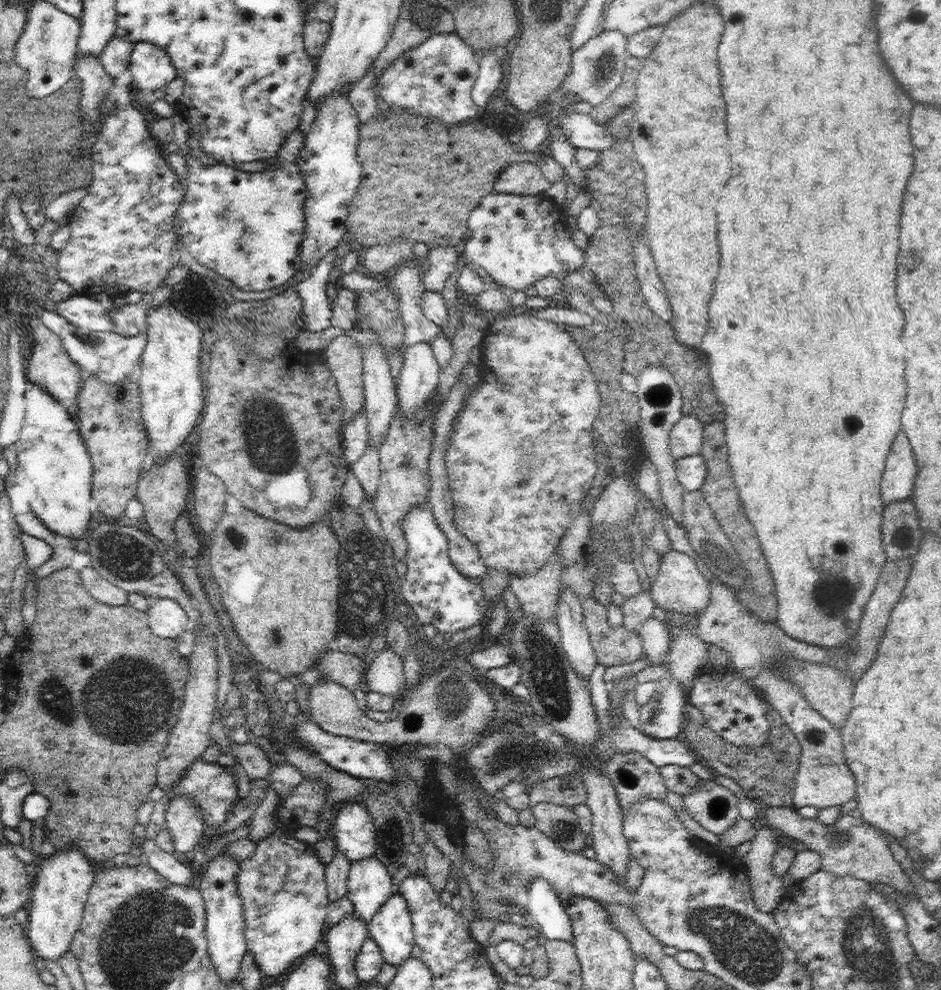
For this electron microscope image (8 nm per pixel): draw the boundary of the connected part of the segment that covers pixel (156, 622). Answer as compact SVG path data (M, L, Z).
M172 598L151 600L146 614L150 631L162 638L178 639L191 628L191 621L183 605Z

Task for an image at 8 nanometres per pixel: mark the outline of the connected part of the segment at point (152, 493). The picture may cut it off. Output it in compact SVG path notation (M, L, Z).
M177 452L177 454L170 455L170 460L164 461L162 465L154 463L149 470L142 473L136 496L143 504L144 519L149 525L151 536L159 543L164 553L168 552L170 548L173 548L174 552L181 553L181 562L184 565L189 565L190 557L187 557L181 550L174 527L178 517L183 513L186 498L188 498L188 492L191 492L191 488L192 482L188 480L184 462L182 462L180 453Z

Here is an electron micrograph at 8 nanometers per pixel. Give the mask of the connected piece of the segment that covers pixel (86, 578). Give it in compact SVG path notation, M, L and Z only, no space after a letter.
M88 564L80 572L85 590L96 600L109 605L122 605L128 603L127 592L122 588L103 578Z

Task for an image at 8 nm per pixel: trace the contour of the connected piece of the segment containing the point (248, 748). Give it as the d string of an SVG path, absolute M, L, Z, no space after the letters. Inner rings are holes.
M232 741L232 753L248 774L250 782L266 779L272 772L272 763L268 759L268 752L263 746L254 742L238 744Z

